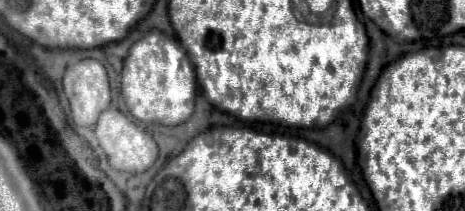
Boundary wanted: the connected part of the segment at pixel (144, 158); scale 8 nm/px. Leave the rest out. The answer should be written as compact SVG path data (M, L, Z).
M108 108L102 112L102 116L96 122L96 138L104 154L108 156L108 162L112 168L122 170L122 172L146 172L158 156L158 146L154 138L144 132L138 124L134 124L128 116L124 116L118 108Z

